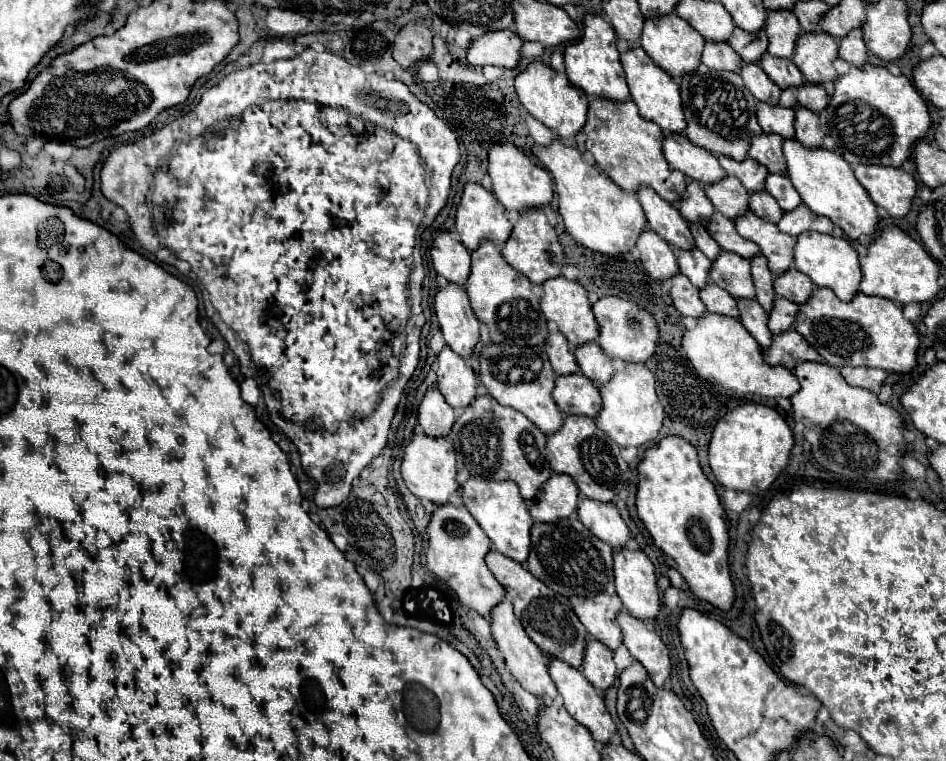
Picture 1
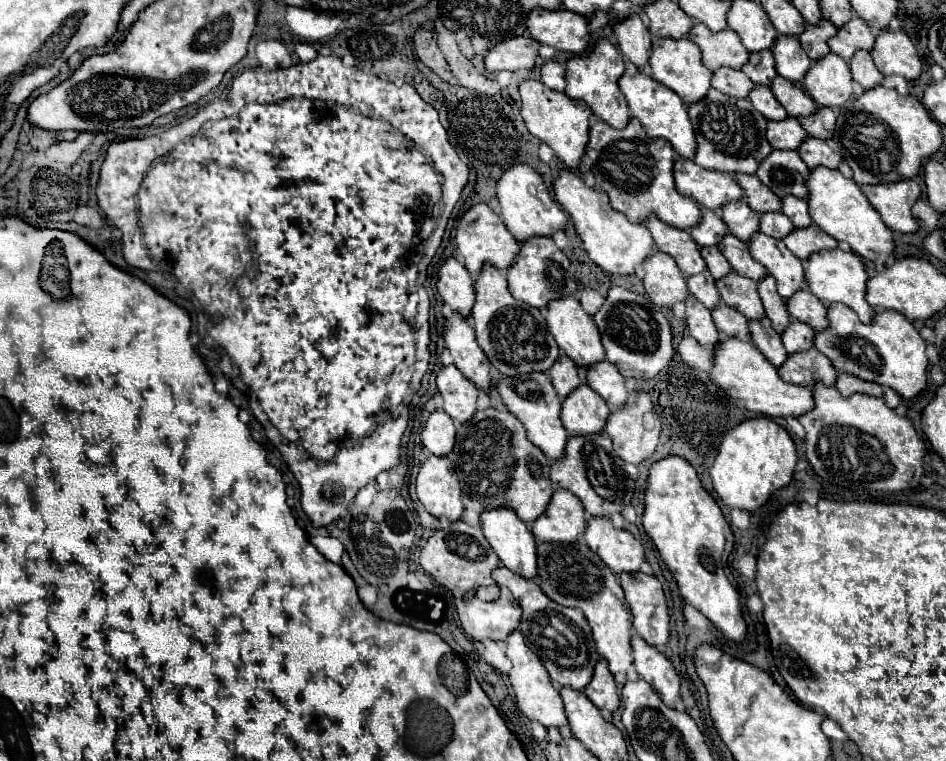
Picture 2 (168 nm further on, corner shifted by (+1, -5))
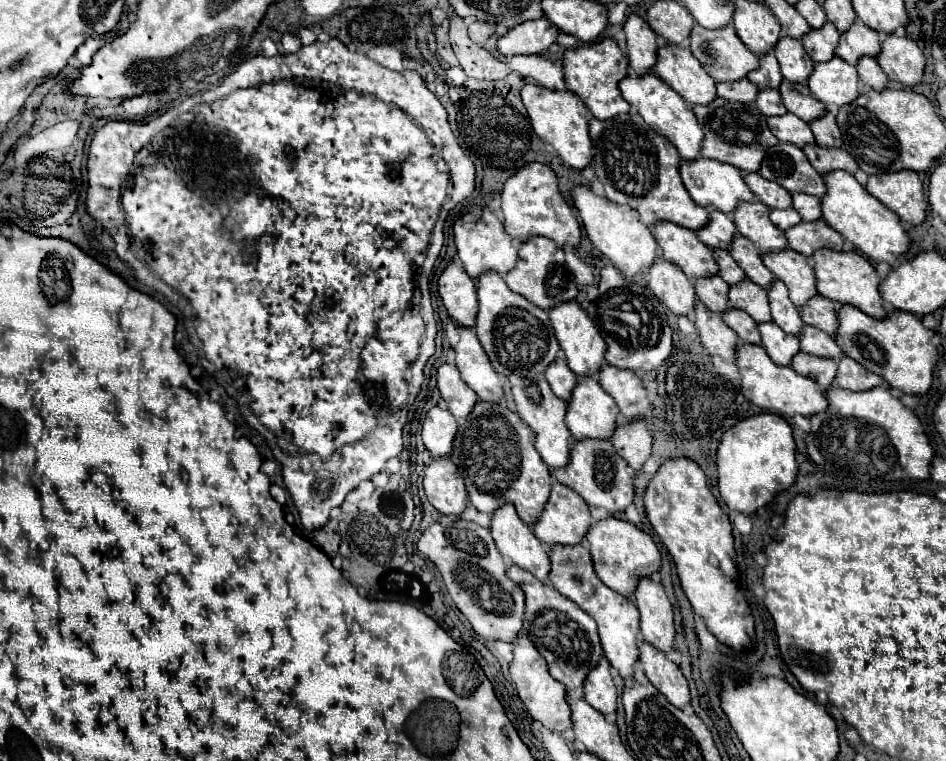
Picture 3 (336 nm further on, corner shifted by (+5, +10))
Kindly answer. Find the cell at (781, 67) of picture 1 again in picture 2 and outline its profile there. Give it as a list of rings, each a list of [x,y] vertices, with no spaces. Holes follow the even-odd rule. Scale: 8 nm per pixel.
[[[777,75],[777,79],[773,79],[771,91],[777,97],[777,101],[785,107],[789,117],[799,119],[805,115],[813,115],[817,111],[817,105],[807,95],[807,91],[803,89],[801,83],[789,83],[787,79],[781,79]]]

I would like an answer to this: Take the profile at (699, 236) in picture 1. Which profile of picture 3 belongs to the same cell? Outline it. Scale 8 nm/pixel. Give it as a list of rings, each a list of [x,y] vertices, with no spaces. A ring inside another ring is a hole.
[[[715,248],[713,250],[713,258],[719,266],[719,276],[727,282],[727,284],[737,284],[737,280],[745,278],[745,272],[737,266],[737,262],[729,256],[727,250],[721,250],[721,248]]]

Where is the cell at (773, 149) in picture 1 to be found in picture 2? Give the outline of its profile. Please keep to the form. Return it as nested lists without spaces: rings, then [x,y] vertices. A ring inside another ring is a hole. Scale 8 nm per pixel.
[[[773,151],[757,169],[757,177],[765,183],[777,197],[793,195],[807,199],[805,179],[809,177],[809,167],[803,163],[797,151]]]

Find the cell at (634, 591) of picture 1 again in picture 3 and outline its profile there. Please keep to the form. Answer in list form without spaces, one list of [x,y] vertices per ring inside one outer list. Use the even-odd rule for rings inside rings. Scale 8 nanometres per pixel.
[[[643,576],[633,592],[637,610],[641,612],[641,636],[645,642],[667,652],[673,648],[673,608],[661,586],[651,576]]]

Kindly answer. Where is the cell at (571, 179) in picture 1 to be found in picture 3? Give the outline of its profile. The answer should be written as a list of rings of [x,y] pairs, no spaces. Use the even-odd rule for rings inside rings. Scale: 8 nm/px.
[[[583,184],[571,188],[571,198],[575,202],[575,208],[579,210],[587,238],[601,254],[605,254],[611,260],[613,266],[621,270],[625,278],[631,278],[633,274],[643,272],[651,266],[651,262],[657,258],[657,242],[653,238],[651,228],[639,222],[637,212],[633,212],[633,208],[609,202],[605,196],[595,194],[589,186]]]

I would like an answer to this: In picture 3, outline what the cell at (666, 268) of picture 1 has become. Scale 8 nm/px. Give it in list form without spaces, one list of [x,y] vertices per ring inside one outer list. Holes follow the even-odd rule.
[[[657,256],[647,272],[647,286],[649,290],[675,314],[689,314],[695,306],[695,288],[693,282],[685,276],[685,272],[673,264],[671,260],[665,260],[663,256]]]

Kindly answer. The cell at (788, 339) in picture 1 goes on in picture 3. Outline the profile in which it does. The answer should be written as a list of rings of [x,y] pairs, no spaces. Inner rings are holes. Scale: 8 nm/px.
[[[797,352],[793,356],[791,368],[801,376],[815,380],[821,386],[821,390],[827,390],[837,376],[837,362],[833,358],[823,358],[823,356],[805,354],[805,352]]]

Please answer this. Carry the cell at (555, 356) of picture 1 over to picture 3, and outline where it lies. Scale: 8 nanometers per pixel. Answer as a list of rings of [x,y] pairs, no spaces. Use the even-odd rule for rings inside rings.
[[[563,356],[555,358],[553,364],[549,364],[549,368],[545,370],[545,380],[549,382],[551,390],[561,396],[561,400],[569,400],[573,388],[575,388],[575,382],[577,382],[577,376],[571,372],[571,368],[567,366],[567,360]]]

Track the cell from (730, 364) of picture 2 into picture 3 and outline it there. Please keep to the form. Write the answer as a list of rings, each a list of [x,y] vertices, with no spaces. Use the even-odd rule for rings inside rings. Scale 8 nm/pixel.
[[[737,344],[737,352],[735,352],[735,364],[739,368],[741,374],[741,392],[743,396],[753,402],[755,406],[767,410],[767,412],[775,412],[775,414],[803,414],[803,416],[811,416],[817,412],[823,412],[827,408],[827,400],[825,394],[817,388],[817,384],[797,372],[793,372],[791,366],[777,366],[771,362],[771,358],[767,356],[765,348],[759,344]]]

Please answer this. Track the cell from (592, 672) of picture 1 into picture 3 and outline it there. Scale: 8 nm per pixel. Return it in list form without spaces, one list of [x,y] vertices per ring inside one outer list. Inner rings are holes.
[[[601,658],[585,680],[585,700],[601,714],[613,714],[617,710],[617,688],[609,668],[609,662]]]

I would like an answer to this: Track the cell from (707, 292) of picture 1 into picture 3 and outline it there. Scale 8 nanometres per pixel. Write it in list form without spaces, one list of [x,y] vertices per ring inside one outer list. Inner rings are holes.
[[[727,308],[723,314],[721,314],[723,322],[737,332],[737,336],[743,340],[743,342],[751,342],[751,344],[761,344],[761,338],[759,338],[759,332],[757,332],[757,326],[755,326],[755,320],[743,312],[743,310],[737,310],[737,308]]]

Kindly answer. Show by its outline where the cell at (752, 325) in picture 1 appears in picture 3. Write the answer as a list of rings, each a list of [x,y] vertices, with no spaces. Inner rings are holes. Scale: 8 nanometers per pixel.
[[[761,322],[761,324],[757,324],[757,330],[761,334],[763,348],[767,350],[769,358],[775,364],[787,366],[789,360],[799,352],[797,338],[785,334],[781,328],[777,328],[777,324],[773,324],[773,322]]]

